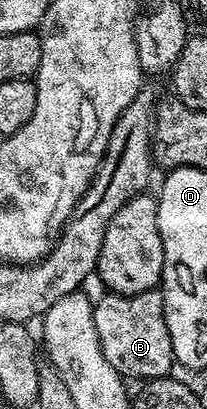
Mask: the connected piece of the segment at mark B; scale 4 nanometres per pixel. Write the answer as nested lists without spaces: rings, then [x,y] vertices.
[[[163,290],[137,295],[104,293],[94,303],[94,329],[98,329],[98,341],[106,361],[110,361],[110,365],[114,365],[116,372],[123,375],[125,380],[162,379],[174,367],[170,329],[164,316]]]

